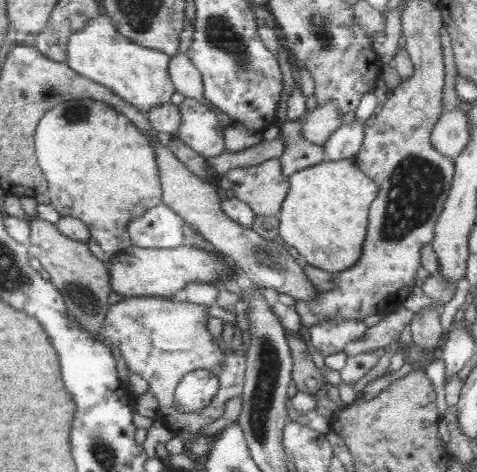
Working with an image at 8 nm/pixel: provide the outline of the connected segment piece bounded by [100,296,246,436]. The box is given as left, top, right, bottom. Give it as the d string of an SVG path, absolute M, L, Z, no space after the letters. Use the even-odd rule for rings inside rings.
M123 297L117 304L108 308L106 319L102 323L101 339L106 344L120 349L120 356L124 358L127 367L138 374L150 385L149 392L158 402L158 419L167 427L178 434L179 432L191 432L195 436L201 427L206 426L220 418L225 411L226 402L230 399L241 397L245 379L246 353L241 348L237 351L230 348L220 348L207 328L207 322L211 320L207 310L210 306L188 303L182 299L164 297ZM204 369L210 371L219 380L218 393L201 412L180 412L174 405L175 390L179 380L186 373Z

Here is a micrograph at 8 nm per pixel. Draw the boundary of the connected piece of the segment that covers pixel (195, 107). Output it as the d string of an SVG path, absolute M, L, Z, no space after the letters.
M185 98L177 106L180 126L177 137L194 152L207 158L222 154L224 133L216 114L199 100Z

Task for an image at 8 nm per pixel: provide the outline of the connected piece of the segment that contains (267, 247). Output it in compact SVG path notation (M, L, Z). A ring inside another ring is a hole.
M162 143L153 146L159 179L161 180L162 203L171 208L189 228L203 236L218 253L230 258L240 268L242 276L248 276L253 285L262 289L271 288L278 293L286 294L296 302L314 301L319 291L310 284L299 266L284 247L273 240L262 238L254 229L243 227L234 222L222 209L222 191L217 185L202 180L186 168Z

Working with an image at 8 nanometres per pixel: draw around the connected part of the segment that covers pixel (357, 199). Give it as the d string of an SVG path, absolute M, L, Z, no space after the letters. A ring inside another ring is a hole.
M353 158L326 160L291 174L289 189L279 210L279 235L310 266L338 274L359 260L365 241L368 213L377 197L377 184Z

